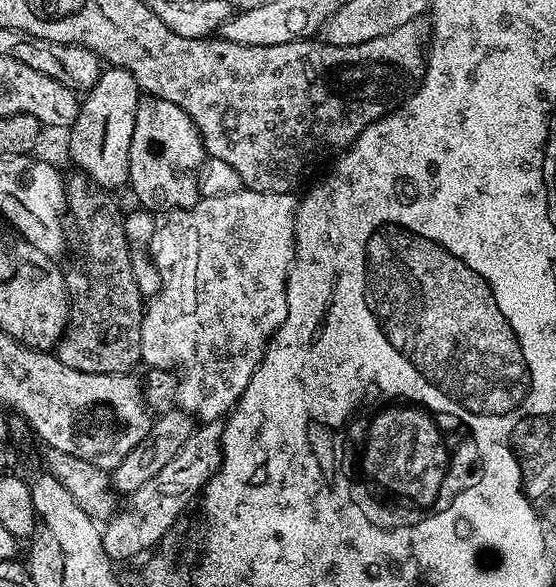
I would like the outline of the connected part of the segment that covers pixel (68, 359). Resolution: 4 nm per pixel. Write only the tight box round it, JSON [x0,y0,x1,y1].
[56,172,144,374]

